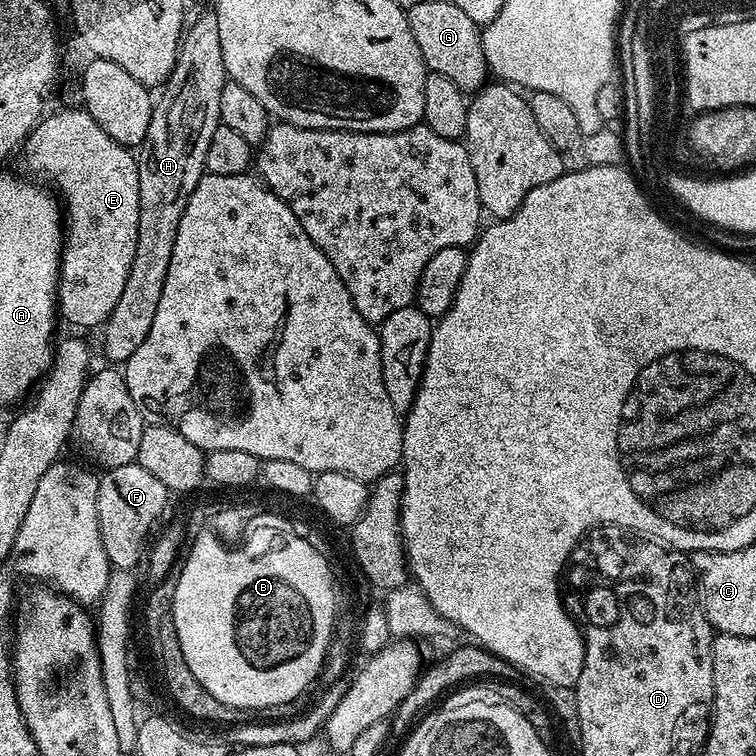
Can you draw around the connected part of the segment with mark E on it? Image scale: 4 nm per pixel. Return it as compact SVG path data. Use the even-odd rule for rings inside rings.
M83 107L49 111L22 145L24 164L36 176L45 176L58 193L66 217L60 254L60 286L58 312L76 328L96 328L105 325L118 298L125 289L138 241L139 166L133 149L124 148Z

